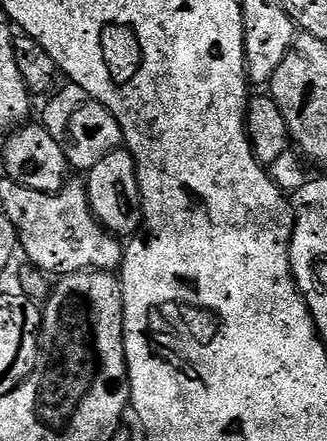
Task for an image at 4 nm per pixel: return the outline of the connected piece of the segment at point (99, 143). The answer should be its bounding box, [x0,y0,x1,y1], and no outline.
[41,83,123,171]

